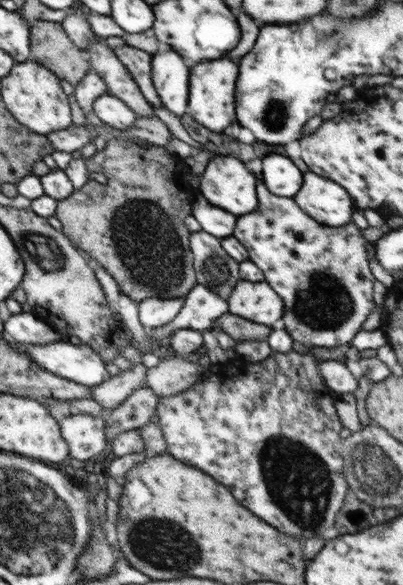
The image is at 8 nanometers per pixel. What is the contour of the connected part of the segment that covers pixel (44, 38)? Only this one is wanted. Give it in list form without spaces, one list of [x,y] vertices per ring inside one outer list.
[[[34,20],[31,22],[32,59],[77,87],[91,65],[83,51],[75,45],[61,23]]]

